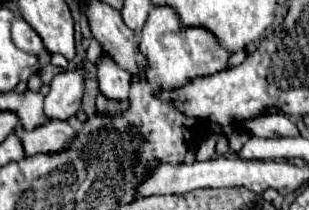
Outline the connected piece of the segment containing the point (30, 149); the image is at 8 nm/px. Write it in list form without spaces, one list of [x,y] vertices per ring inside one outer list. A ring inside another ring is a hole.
[[[51,120],[49,124],[39,126],[31,132],[17,128],[17,136],[23,142],[25,154],[35,156],[35,154],[63,152],[63,148],[69,148],[71,140],[75,140],[77,130],[63,120]]]

